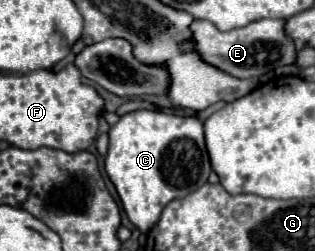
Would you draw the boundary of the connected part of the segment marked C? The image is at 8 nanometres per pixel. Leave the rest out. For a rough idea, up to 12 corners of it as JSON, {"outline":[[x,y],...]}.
{"outline":[[152,110],[108,132],[104,170],[148,232],[208,182],[202,122]]}

